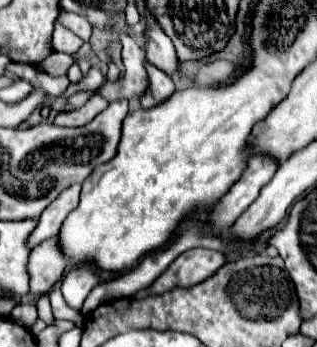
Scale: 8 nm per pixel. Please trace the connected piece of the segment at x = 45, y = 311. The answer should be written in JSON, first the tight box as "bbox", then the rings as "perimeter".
{"bbox":[37,295,55,325],"perimeter":[[[41,295],[37,301],[37,311],[39,311],[39,319],[43,319],[47,325],[53,325],[55,319],[51,315],[51,305],[49,305],[49,297]]]}

